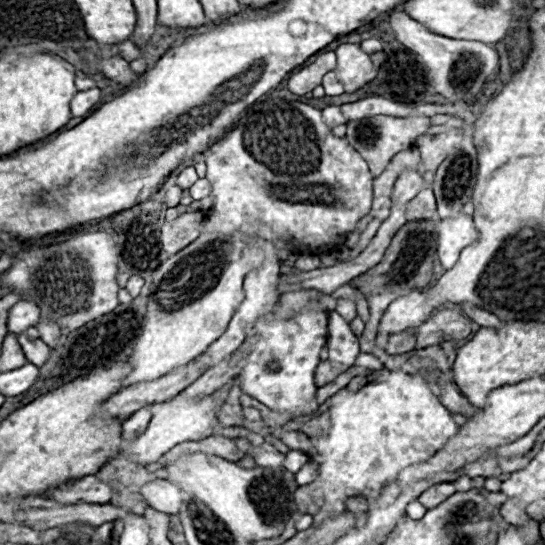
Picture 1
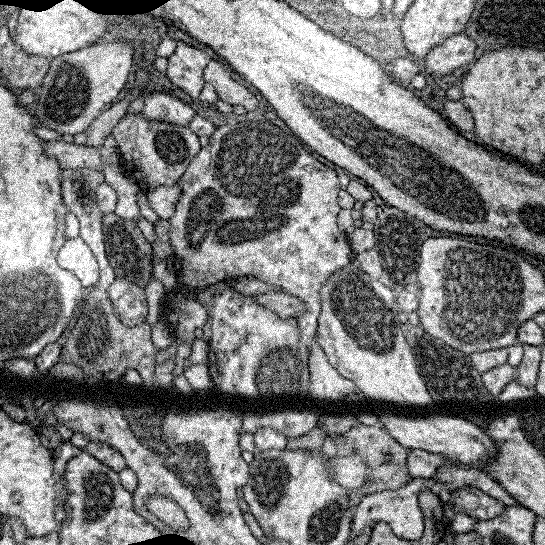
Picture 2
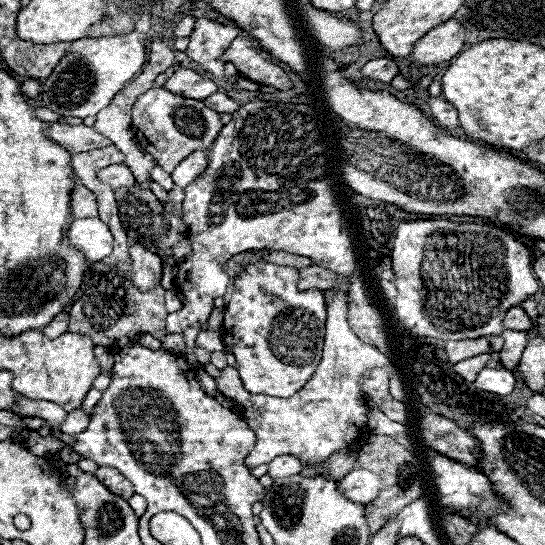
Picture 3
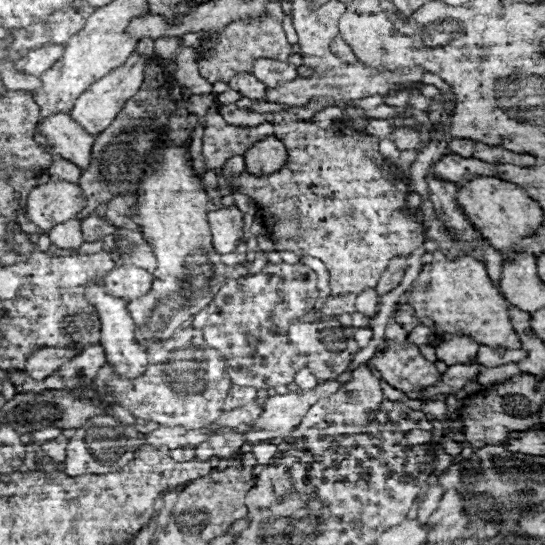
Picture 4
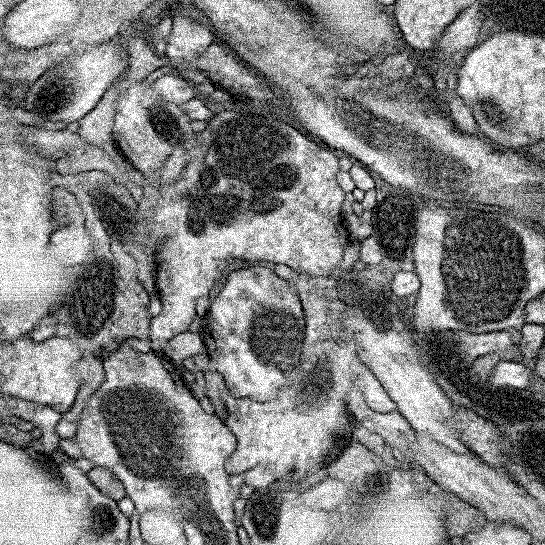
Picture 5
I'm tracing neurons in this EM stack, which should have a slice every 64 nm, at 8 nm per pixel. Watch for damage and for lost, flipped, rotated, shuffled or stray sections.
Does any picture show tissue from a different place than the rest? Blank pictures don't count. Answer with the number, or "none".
4

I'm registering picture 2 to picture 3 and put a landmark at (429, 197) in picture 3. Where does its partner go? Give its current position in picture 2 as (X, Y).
(448, 209)

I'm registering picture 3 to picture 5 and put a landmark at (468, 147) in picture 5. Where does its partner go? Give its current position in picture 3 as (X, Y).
(452, 152)

